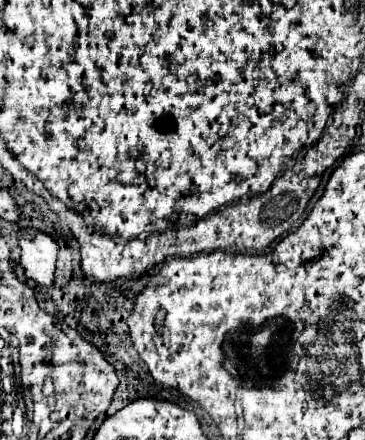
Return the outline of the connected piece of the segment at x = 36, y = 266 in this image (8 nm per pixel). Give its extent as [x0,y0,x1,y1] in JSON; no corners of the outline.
[18,228,58,286]

